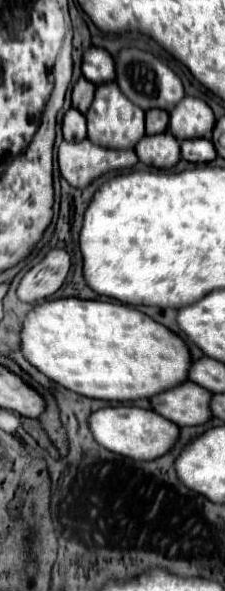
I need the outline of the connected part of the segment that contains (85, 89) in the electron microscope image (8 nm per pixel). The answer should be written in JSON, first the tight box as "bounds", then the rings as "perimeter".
{"bounds":[73,78,95,114],"perimeter":[[[79,78],[77,84],[73,86],[73,108],[77,108],[81,114],[85,114],[93,102],[95,94],[95,84],[91,84],[87,78]]]}

